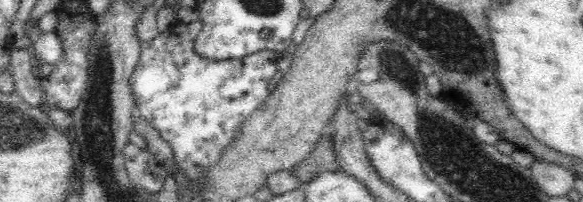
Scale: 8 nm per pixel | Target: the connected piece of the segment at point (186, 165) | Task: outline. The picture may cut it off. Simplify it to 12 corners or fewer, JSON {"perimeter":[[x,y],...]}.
{"perimeter":[[203,22],[140,43],[136,113],[206,174],[270,95],[281,54],[195,53]]}

